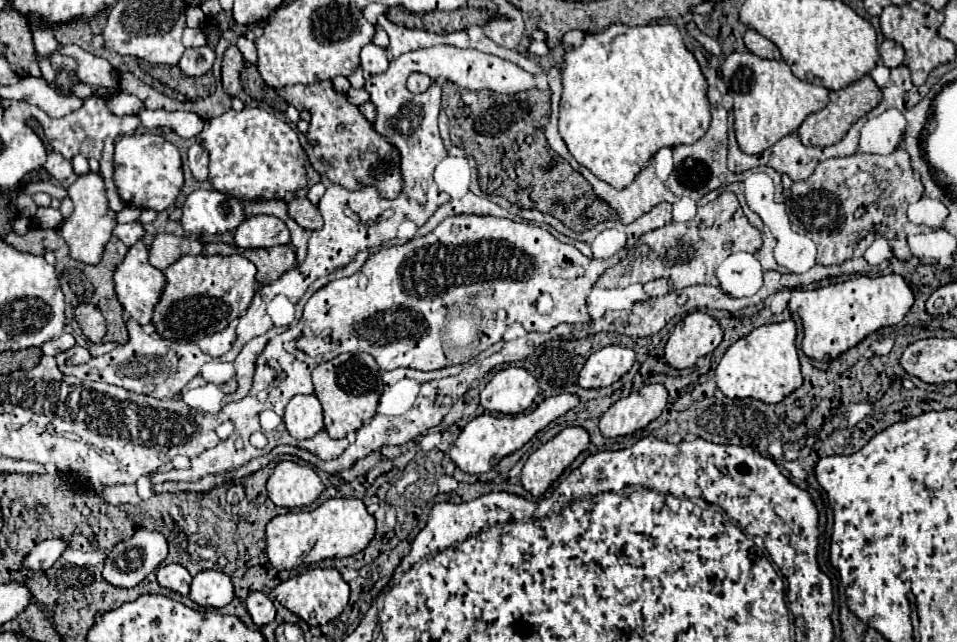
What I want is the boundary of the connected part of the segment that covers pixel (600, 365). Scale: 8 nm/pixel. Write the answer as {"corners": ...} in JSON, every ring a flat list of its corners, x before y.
{"corners":[[604,346,594,352,580,370,582,388,602,388,618,382,636,362,636,352,626,346]]}

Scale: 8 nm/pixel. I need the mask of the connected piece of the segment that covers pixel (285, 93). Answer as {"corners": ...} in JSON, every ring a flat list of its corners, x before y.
{"corners":[[330,80,308,86,282,86,278,88,278,94,294,108,304,108,312,114,306,134,306,154,318,174,348,190,358,190,358,186,376,186,384,198,398,196,398,190,402,190,398,152,378,132,374,132,372,124,346,100,342,92,334,90]]}

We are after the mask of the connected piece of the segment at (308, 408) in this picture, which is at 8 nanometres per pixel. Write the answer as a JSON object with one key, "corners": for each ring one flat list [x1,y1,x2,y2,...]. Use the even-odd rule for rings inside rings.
{"corners":[[314,394,294,396,284,410,286,430,294,438,312,438,316,432,324,428,322,422,322,406]]}

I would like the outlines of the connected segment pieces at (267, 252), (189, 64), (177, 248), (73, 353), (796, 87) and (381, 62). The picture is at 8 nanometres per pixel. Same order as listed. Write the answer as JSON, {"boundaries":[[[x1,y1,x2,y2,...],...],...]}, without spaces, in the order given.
{"boundaries":[[[272,246,272,248,256,248,256,250,242,250,242,256,246,256,256,266,256,280,260,284,270,284,280,278,286,270,296,266,296,256,292,254,290,246]],[[208,46,186,48,178,66,188,76,202,76,202,74,206,74,212,68,214,58,216,58,214,50,208,48]],[[156,234,150,244,148,262,164,270,170,262,176,262,182,254,202,254,204,242,190,238,190,236,176,236,176,234]],[[72,346,66,352,56,356,58,364,68,364,68,366,70,364,84,364,88,360,90,360,90,352,86,348,82,348,82,346]],[[732,52,724,64,720,66,720,78,726,84,728,92,734,96,734,130,736,130,736,140,742,152,746,154,760,154,762,150,774,146,782,136,792,134,798,130,798,126,804,122,804,118,812,112,818,112,826,106,828,102,828,90,824,86,814,86,810,82,804,82,796,78,790,70,790,66,784,60,764,60,758,58,752,52]],[[366,44,360,52,360,66,364,74,382,74,388,68,388,56,386,50,374,44]]]}

